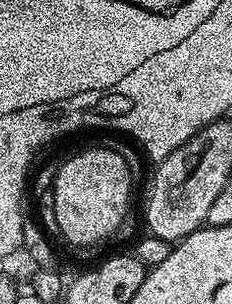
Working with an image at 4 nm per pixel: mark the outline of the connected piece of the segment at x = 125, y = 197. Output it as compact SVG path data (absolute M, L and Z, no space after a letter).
M104 146L84 150L66 159L50 185L54 192L59 237L72 246L92 246L95 242L106 241L123 224L134 189L126 160L122 160L119 149L107 150Z

